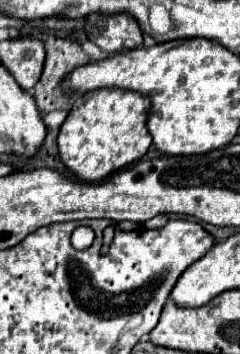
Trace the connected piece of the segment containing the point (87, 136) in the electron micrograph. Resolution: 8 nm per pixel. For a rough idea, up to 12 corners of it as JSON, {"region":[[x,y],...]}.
{"region":[[136,91],[78,95],[58,133],[60,161],[86,183],[152,145]]}

